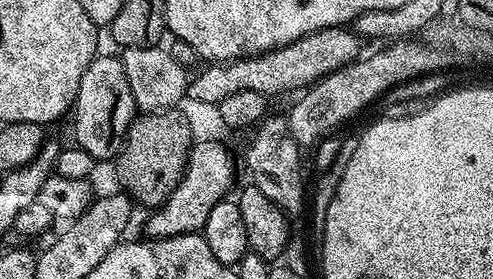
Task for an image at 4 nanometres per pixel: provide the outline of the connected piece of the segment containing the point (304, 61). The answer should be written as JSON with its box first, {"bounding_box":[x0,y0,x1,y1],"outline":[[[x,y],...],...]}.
{"bounding_box":[186,26,361,105],"outline":[[[347,26],[323,27],[321,31],[303,35],[293,43],[275,47],[272,51],[263,51],[261,55],[228,59],[225,63],[209,62],[195,72],[196,76],[191,76],[186,95],[196,103],[218,105],[226,101],[226,97],[243,93],[245,89],[269,97],[280,95],[283,91],[299,92],[311,87],[325,75],[334,73],[339,67],[346,67],[361,58],[360,43],[361,36],[353,33]]]}

